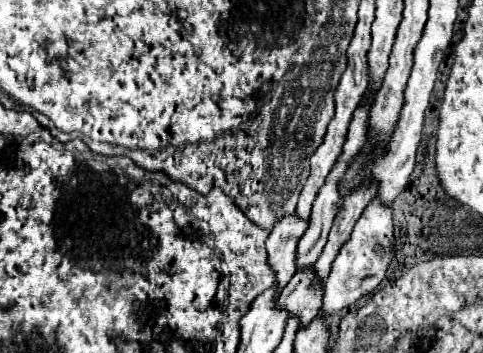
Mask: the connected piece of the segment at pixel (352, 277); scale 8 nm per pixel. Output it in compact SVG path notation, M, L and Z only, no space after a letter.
M374 197L362 217L358 219L348 243L340 249L330 277L324 285L324 297L322 297L322 309L320 315L328 319L330 315L348 309L354 305L362 295L372 293L384 279L386 269L392 259L392 245L394 245L394 225L392 225L392 209L382 207L382 203Z

